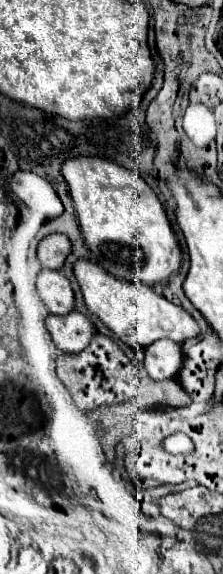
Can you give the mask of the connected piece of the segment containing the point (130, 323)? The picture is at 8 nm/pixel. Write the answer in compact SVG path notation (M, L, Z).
M80 259L74 263L74 277L80 283L84 303L90 313L94 313L120 341L128 343L134 349L146 349L158 339L172 339L176 343L184 343L190 337L200 333L196 321L186 313L180 305L170 303L162 295L156 295L148 285L120 281L100 265Z

